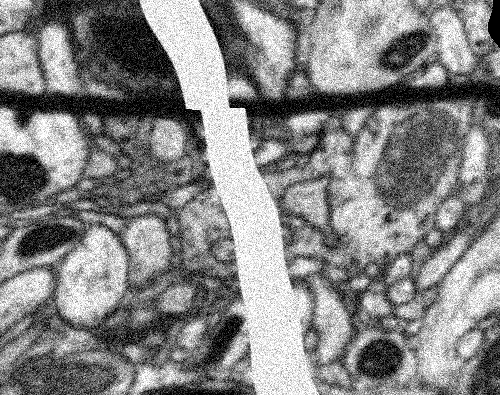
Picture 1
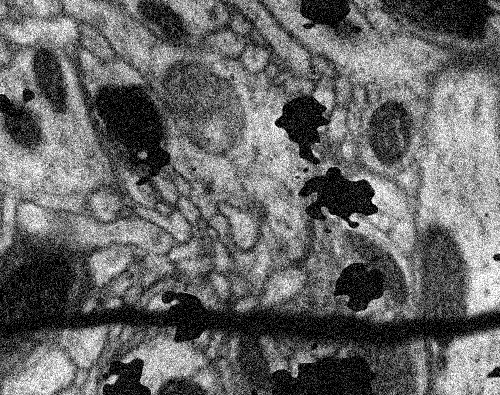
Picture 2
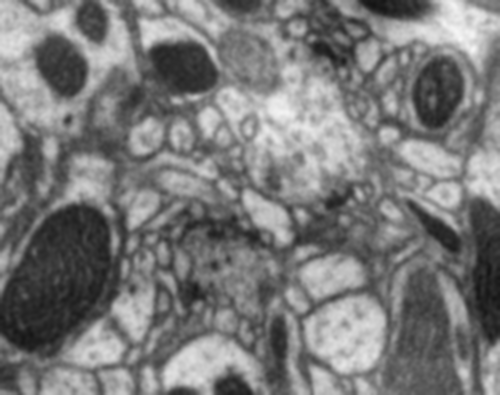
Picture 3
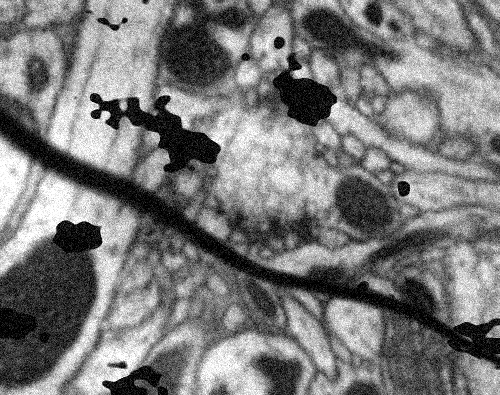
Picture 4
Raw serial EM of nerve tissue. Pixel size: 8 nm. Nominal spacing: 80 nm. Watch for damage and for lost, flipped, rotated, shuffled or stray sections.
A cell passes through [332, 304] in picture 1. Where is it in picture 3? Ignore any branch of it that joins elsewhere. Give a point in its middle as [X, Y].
[432, 159]

